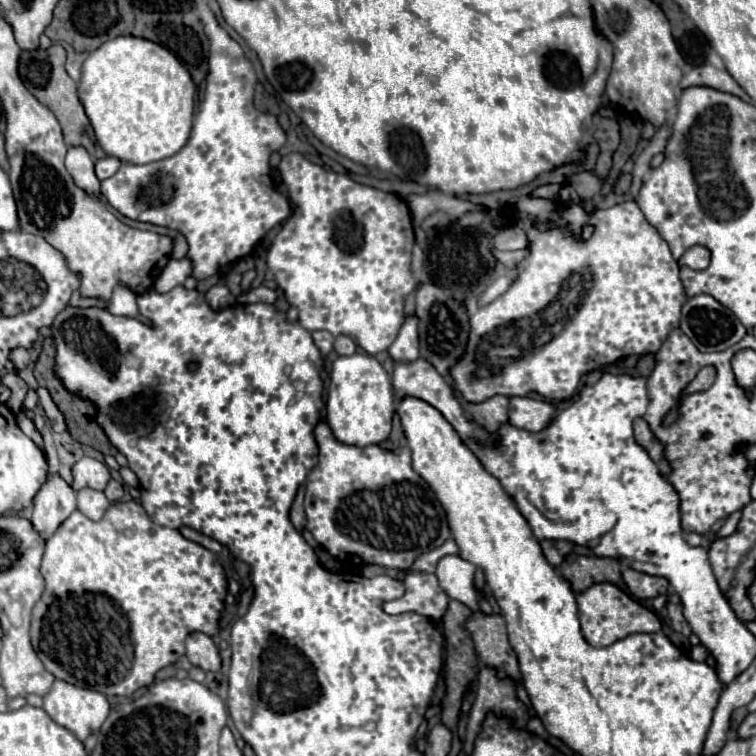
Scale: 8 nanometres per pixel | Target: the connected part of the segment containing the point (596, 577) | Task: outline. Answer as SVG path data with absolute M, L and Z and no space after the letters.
M574 557L568 561L568 567L564 567L564 577L572 581L572 591L582 593L592 583L614 583L620 589L624 589L620 579L620 563L616 559L604 559L604 557Z

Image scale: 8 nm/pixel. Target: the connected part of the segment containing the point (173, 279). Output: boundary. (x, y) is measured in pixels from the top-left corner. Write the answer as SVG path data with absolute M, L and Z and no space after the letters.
M170 259L170 263L164 267L162 275L156 279L154 289L158 293L168 293L176 285L182 285L184 279L190 275L190 271L192 271L192 267L190 267L188 259Z

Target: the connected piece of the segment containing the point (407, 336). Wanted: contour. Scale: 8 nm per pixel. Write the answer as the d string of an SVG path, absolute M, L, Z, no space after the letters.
M408 315L398 331L398 337L388 349L394 361L414 361L418 359L418 317Z

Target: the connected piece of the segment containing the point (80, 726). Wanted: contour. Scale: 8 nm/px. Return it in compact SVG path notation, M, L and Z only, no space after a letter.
M56 679L50 693L44 697L44 711L80 741L86 741L88 735L100 731L110 713L110 705L98 691L74 687Z

